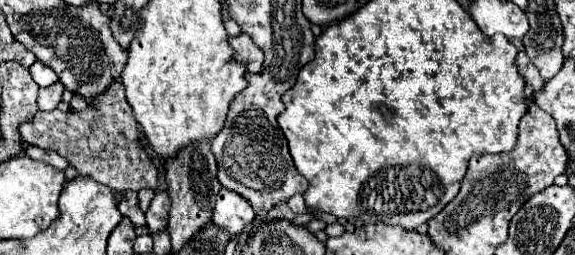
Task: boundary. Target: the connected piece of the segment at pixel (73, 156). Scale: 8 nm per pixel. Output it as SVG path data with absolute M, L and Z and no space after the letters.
M114 82L96 106L88 106L84 112L38 112L30 124L20 126L20 136L24 142L56 150L78 170L80 176L90 176L92 180L110 186L112 190L142 190L158 186L158 172L152 166L148 154L138 144L138 122L132 118L132 108L124 96L122 82Z

